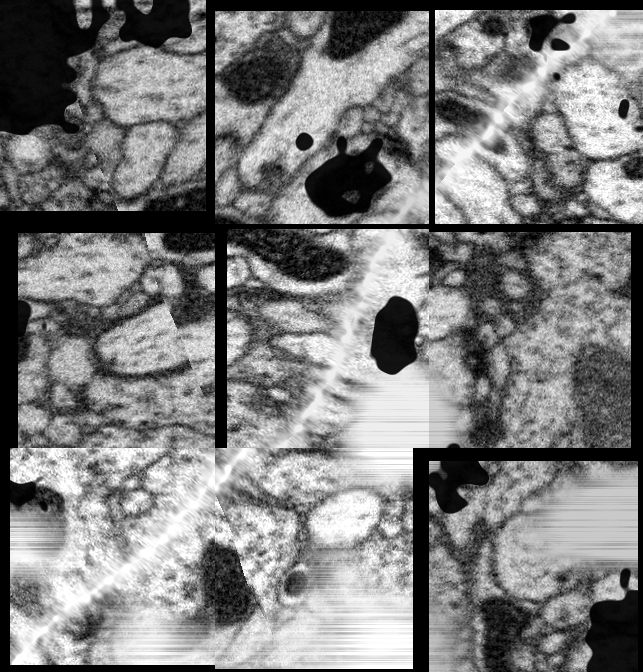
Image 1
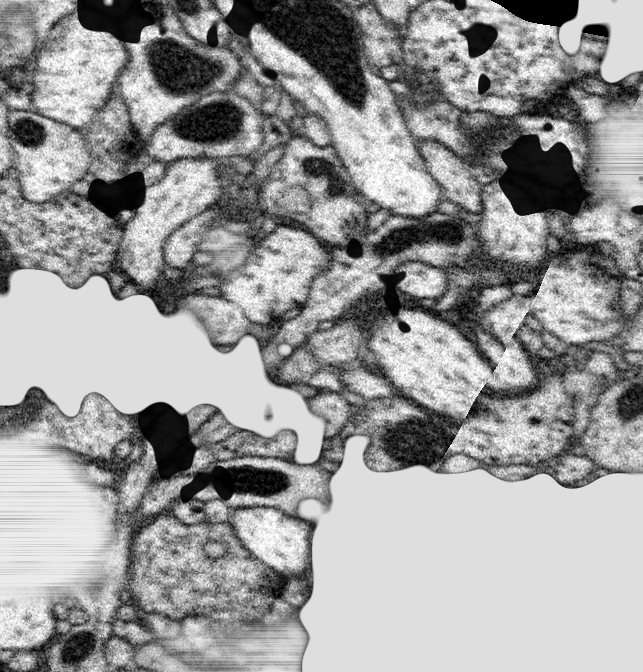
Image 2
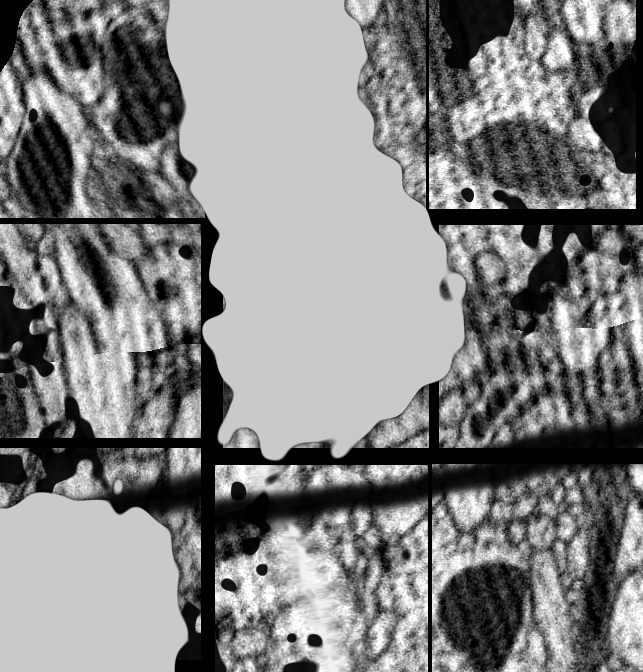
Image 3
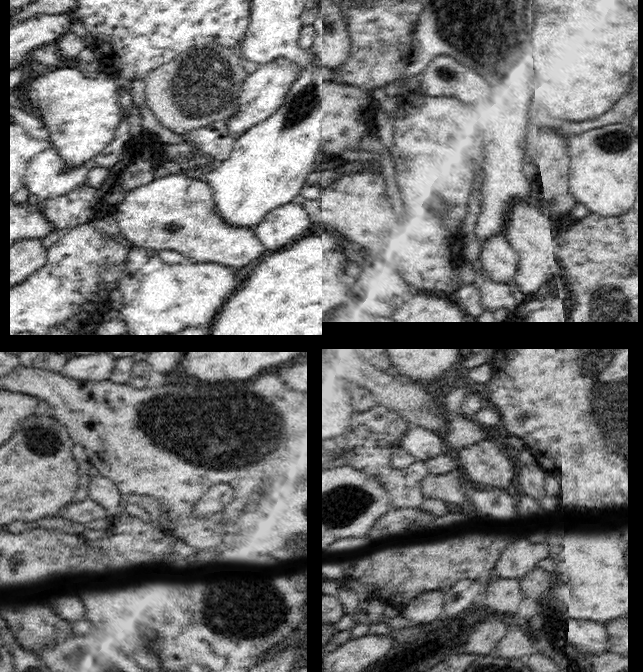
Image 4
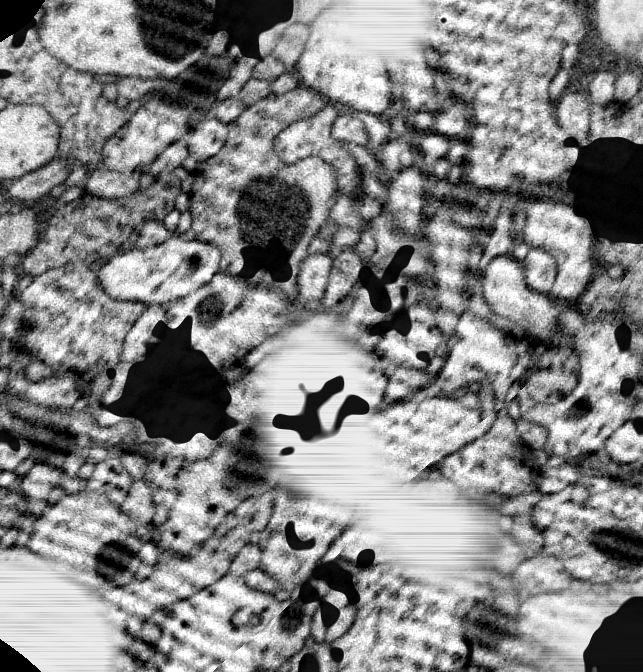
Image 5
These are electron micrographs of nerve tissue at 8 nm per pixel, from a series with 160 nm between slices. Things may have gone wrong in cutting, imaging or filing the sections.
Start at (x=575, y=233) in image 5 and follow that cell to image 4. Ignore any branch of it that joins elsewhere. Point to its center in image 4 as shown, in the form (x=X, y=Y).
(x=530, y=233)

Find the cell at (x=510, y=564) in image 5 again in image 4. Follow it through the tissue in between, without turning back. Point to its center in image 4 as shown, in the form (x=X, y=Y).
(x=268, y=164)

